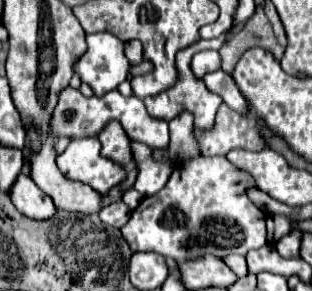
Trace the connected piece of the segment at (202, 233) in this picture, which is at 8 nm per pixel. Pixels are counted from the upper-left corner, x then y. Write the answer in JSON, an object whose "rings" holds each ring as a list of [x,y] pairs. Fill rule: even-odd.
{"rings":[[[199,156],[175,166],[169,184],[155,196],[143,198],[131,212],[129,222],[121,228],[133,252],[155,252],[183,264],[205,254],[225,258],[227,254],[247,254],[267,242],[265,214],[245,196],[245,188],[253,186],[253,178],[229,164],[223,156]],[[233,220],[235,224],[213,224]]]}

